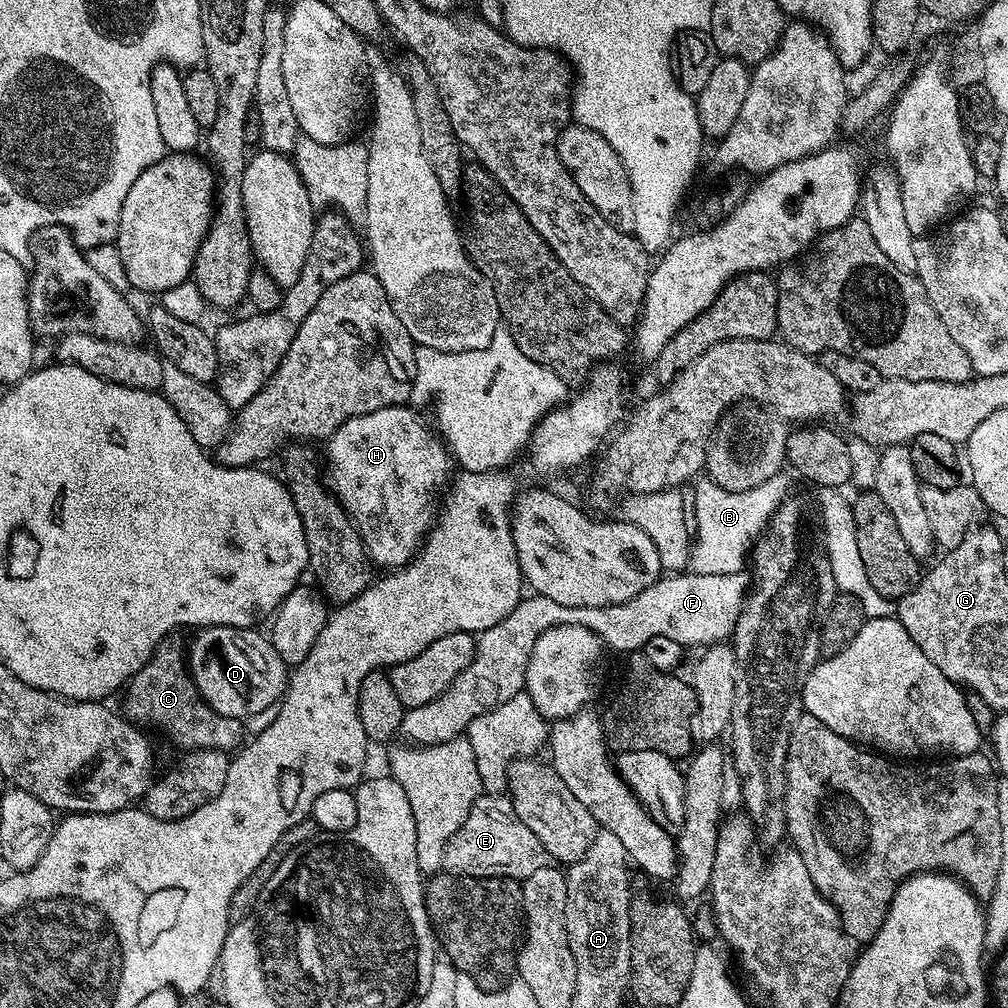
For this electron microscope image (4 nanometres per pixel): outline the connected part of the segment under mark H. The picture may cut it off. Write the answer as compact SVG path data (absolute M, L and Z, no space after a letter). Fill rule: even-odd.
M411 406L374 410L370 414L362 414L361 416L350 418L346 422L342 422L342 426L338 426L335 434L328 437L326 441L326 447L328 447L328 476L332 479L332 484L330 483L331 491L334 493L336 499L339 500L342 507L344 507L345 512L348 513L348 517L352 519L352 523L359 530L360 537L364 540L364 548L368 552L369 560L372 561L373 565L380 567L381 564L384 570L403 568L404 565L409 564L409 562L416 558L416 554L420 550L420 545L424 543L425 536L427 536L432 525L438 519L438 501L453 479L452 468L454 469L454 457L447 443L435 431L432 433L424 425L424 420L420 415L421 413Z

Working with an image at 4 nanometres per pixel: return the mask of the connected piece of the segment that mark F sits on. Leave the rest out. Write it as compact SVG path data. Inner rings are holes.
M747 571L731 572L718 576L710 574L698 576L695 574L664 574L655 580L642 594L630 598L621 604L611 604L605 608L571 608L557 604L553 599L535 594L523 597L518 606L514 608L498 625L479 633L476 641L476 652L470 664L454 678L454 682L443 691L438 698L434 698L424 706L409 708L405 711L400 723L399 735L405 737L409 743L424 747L426 745L441 744L444 741L457 739L463 735L468 724L474 718L481 716L502 702L508 701L514 694L523 691L528 662L541 634L554 625L567 623L570 626L586 627L600 639L600 642L623 654L636 654L644 649L650 638L674 638L674 642L691 646L711 646L727 641L732 635L734 626L744 609L744 601L750 591L750 576Z

